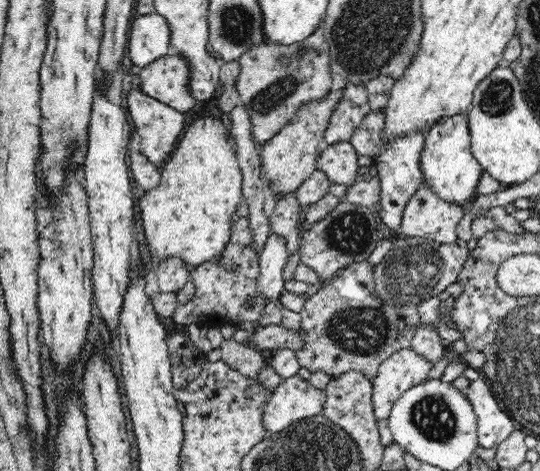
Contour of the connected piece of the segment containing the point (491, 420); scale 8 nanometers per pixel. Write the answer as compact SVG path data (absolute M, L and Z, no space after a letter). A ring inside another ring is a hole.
M483 377L470 382L466 398L478 419L478 446L497 449L516 430L514 421L498 405Z

